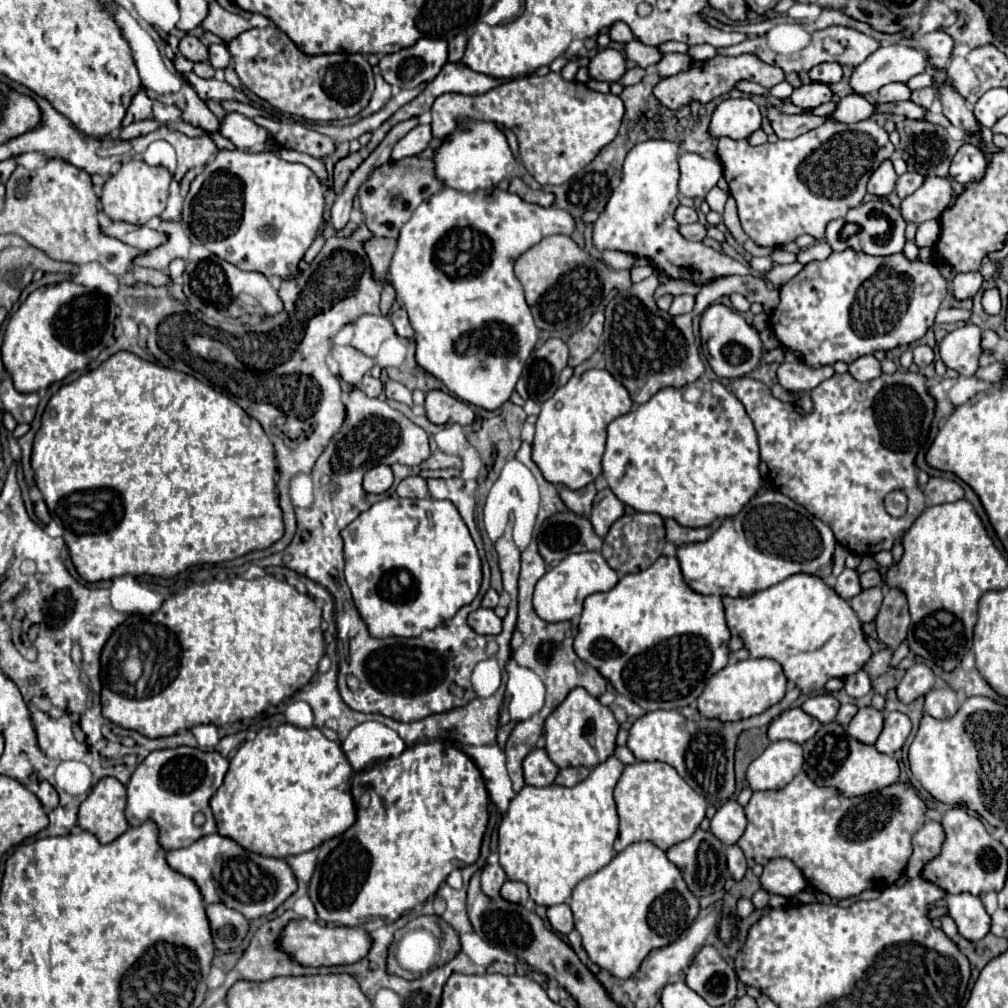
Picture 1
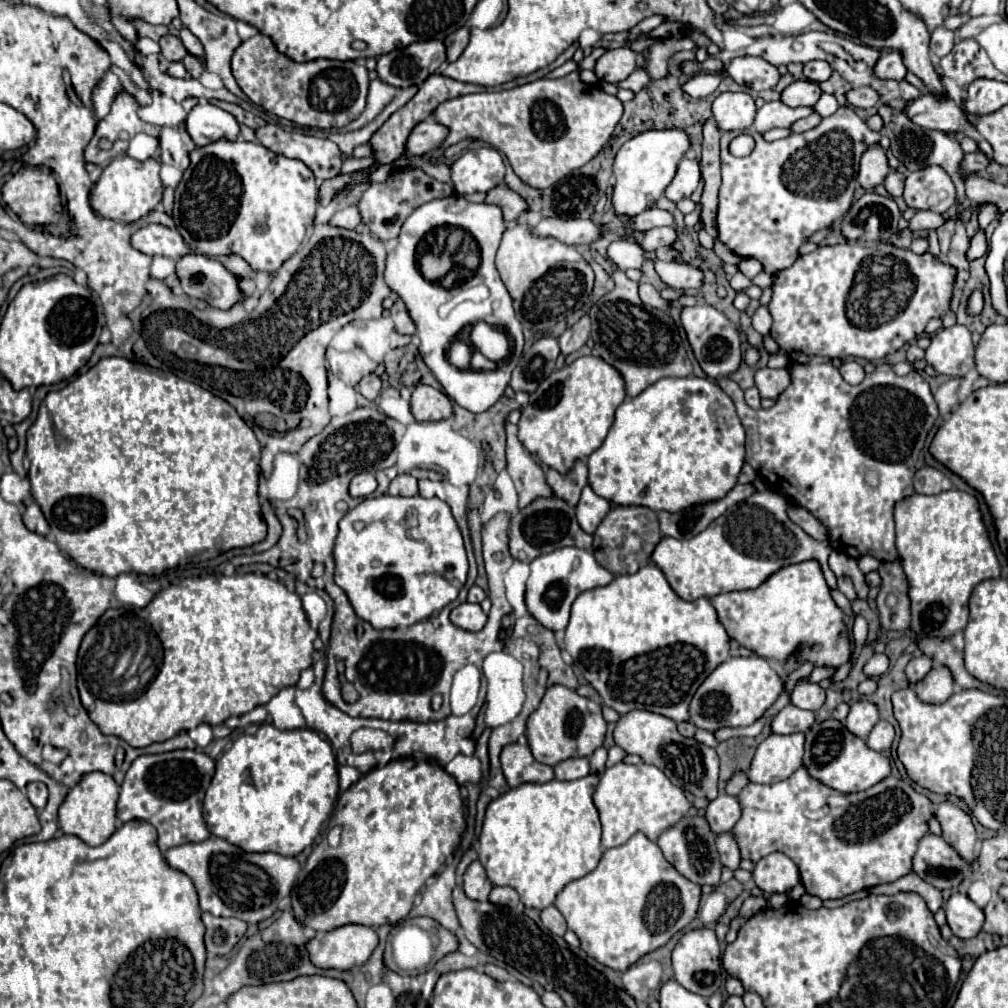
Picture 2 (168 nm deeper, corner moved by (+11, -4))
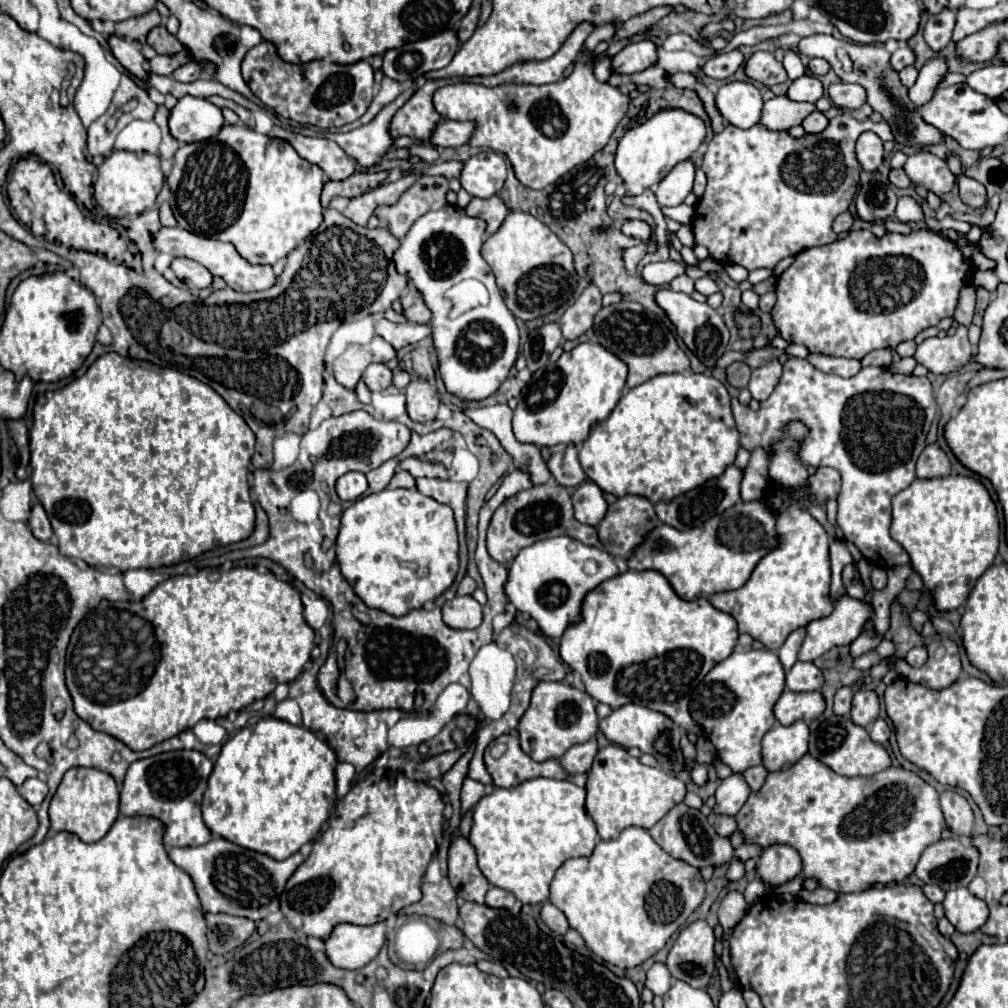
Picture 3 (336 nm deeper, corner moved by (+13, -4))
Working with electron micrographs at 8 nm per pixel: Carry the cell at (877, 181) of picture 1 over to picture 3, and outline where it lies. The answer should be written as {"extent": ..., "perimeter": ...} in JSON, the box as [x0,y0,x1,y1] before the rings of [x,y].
{"extent":[856,132,884,172],"perimeter":[[[864,132],[856,142],[856,158],[864,172],[874,172],[884,160],[882,140],[874,132]]]}

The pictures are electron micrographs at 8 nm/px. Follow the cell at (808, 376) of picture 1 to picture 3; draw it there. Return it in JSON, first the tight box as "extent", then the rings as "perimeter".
{"extent":[748,360,782,402],"perimeter":[[[772,360],[770,364],[752,370],[752,376],[748,382],[748,390],[752,392],[752,398],[758,402],[766,400],[770,392],[776,388],[780,376],[782,376],[782,364],[778,360]]]}

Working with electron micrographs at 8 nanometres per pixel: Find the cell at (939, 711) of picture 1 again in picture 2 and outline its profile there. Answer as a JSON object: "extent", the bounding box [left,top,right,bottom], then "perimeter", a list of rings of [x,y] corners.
{"extent":[914,666,954,704],"perimeter":[[[934,666],[928,676],[914,684],[914,690],[920,700],[930,704],[942,704],[954,692],[954,678],[948,666]]]}

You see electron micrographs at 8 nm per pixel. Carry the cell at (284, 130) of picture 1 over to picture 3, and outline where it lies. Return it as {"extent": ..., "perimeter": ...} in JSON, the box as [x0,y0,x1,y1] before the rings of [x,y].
{"extent":[268,126,354,180],"perimeter":[[[274,126],[268,132],[268,136],[270,138],[282,138],[288,144],[292,144],[292,148],[302,158],[306,158],[308,162],[320,166],[328,180],[344,180],[350,174],[354,174],[354,162],[352,162],[352,158],[346,156],[346,152],[336,142],[332,142],[332,140],[294,134],[294,132],[278,128],[278,126]]]}

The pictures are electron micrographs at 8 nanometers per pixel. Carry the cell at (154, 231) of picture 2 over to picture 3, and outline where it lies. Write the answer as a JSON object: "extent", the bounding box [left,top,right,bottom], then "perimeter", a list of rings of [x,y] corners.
{"extent":[152,226,276,292],"perimeter":[[[178,226],[174,228],[160,228],[156,234],[152,234],[152,246],[158,252],[168,252],[174,258],[190,258],[202,266],[206,266],[214,276],[220,276],[230,288],[238,292],[254,292],[254,290],[266,290],[276,282],[276,276],[272,272],[272,266],[254,266],[246,262],[232,244],[220,242],[220,240],[210,240],[196,236],[192,232],[186,232]]]}

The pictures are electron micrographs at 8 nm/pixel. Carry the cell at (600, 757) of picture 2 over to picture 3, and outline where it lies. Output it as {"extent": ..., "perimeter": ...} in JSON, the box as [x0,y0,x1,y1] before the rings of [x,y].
{"extent":[484,736,588,788],"perimeter":[[[500,736],[496,742],[506,744],[506,752],[500,758],[494,758],[490,754],[490,748],[484,754],[486,768],[494,780],[494,786],[500,788],[512,788],[518,786],[530,778],[546,776],[546,778],[556,778],[556,780],[572,780],[578,786],[584,786],[588,780],[588,774],[578,774],[578,776],[566,776],[562,772],[558,760],[546,760],[546,762],[534,762],[522,748],[516,736]]]}

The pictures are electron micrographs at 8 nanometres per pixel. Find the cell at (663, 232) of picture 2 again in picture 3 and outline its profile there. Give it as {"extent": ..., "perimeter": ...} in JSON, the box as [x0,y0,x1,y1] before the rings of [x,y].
{"extent":[622,220,652,242],"perimeter":[[[626,220],[622,224],[622,232],[626,236],[632,236],[632,238],[638,238],[638,240],[644,240],[644,242],[648,242],[652,238],[652,228],[642,220]]]}

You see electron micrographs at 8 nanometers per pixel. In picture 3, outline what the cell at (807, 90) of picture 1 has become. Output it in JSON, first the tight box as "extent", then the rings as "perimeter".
{"extent":[788,76,822,102],"perimeter":[[[800,76],[788,88],[788,98],[794,102],[816,102],[822,96],[822,84],[814,76]]]}

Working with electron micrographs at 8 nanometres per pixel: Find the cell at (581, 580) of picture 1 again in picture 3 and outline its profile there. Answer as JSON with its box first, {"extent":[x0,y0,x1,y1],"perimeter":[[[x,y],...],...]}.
{"extent":[506,536,618,638],"perimeter":[[[556,536],[522,548],[510,566],[506,596],[520,612],[528,612],[538,622],[544,636],[560,638],[568,624],[580,618],[580,604],[584,596],[616,574],[618,568],[614,558],[604,550],[586,546],[570,536]]]}

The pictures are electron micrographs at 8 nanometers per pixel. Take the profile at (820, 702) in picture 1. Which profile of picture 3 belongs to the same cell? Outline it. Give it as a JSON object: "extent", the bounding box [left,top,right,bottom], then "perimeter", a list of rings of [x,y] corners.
{"extent":[786,662,824,692],"perimeter":[[[796,662],[790,672],[786,672],[786,688],[792,692],[818,692],[824,686],[822,672],[812,662]]]}

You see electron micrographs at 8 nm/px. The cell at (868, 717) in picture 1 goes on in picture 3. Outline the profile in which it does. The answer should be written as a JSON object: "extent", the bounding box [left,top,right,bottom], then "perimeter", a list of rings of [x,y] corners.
{"extent":[852,690,878,728],"perimeter":[[[858,690],[852,698],[852,722],[856,726],[868,728],[878,718],[878,696],[872,690]]]}

